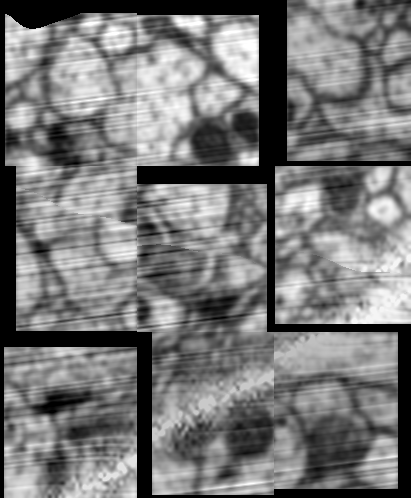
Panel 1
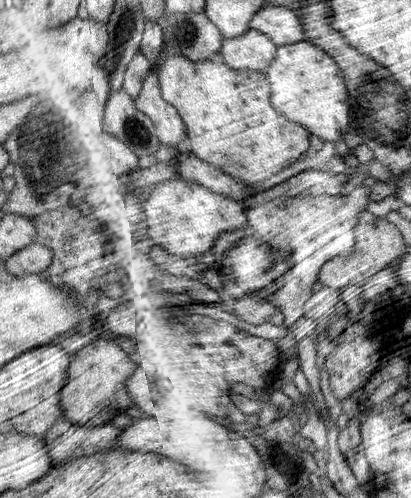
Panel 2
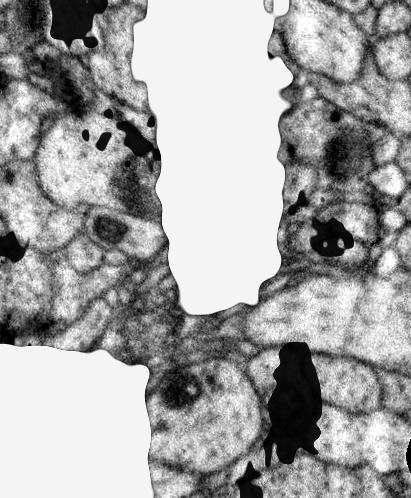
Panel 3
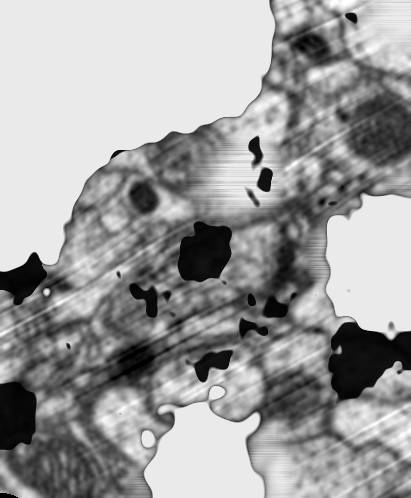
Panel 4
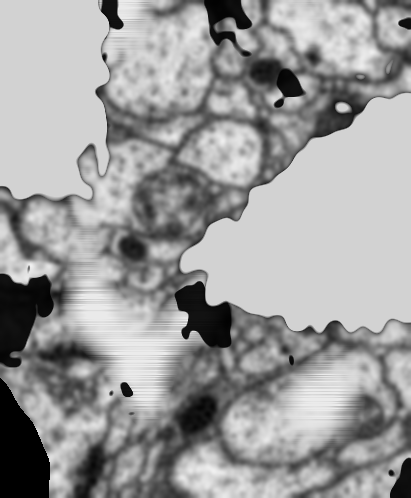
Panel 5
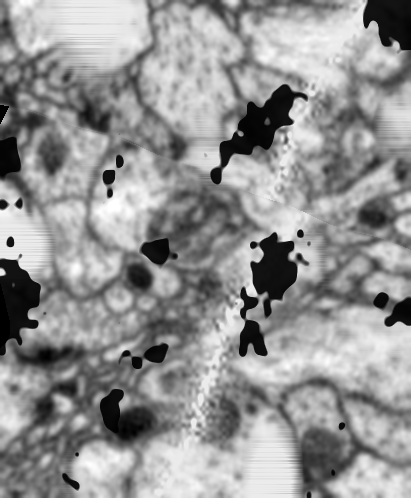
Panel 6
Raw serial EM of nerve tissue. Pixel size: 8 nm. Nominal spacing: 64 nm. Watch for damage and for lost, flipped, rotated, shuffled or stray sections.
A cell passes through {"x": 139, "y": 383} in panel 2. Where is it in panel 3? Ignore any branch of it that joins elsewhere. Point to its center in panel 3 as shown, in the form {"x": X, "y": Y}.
{"x": 201, "y": 417}

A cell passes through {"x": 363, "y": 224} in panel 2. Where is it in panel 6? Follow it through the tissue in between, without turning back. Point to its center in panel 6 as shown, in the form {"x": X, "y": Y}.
{"x": 80, "y": 263}

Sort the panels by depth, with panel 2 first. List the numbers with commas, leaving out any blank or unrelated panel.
2, 5, 4, 3, 1, 6

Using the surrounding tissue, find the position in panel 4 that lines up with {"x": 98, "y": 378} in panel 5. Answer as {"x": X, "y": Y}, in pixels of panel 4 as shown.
{"x": 52, "y": 307}

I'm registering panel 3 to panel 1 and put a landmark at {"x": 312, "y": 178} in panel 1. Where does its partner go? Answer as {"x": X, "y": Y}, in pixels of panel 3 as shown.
{"x": 312, "y": 148}

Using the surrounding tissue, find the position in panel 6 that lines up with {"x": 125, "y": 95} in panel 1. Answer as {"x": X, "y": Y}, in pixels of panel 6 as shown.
{"x": 160, "y": 45}

